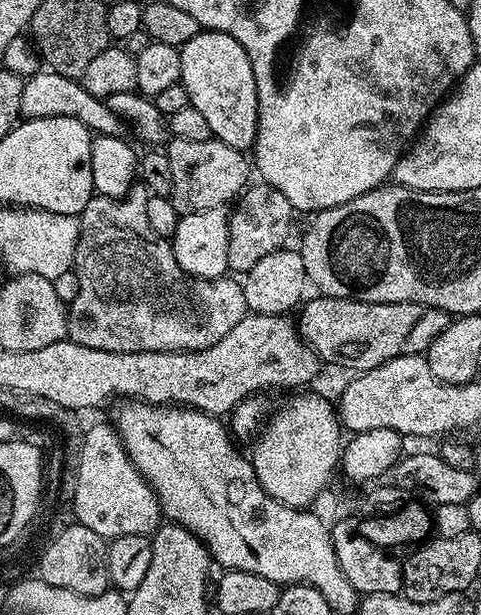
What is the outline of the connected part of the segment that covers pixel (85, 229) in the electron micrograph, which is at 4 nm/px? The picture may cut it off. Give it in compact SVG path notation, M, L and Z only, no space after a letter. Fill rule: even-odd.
M135 184L123 198L93 197L79 215L79 240L73 257L79 290L67 306L68 341L83 344L83 348L120 354L144 350L206 350L219 344L219 340L245 318L249 305L245 299L245 287L236 277L191 278L182 272L170 239L157 235L147 220L149 197L148 188Z

